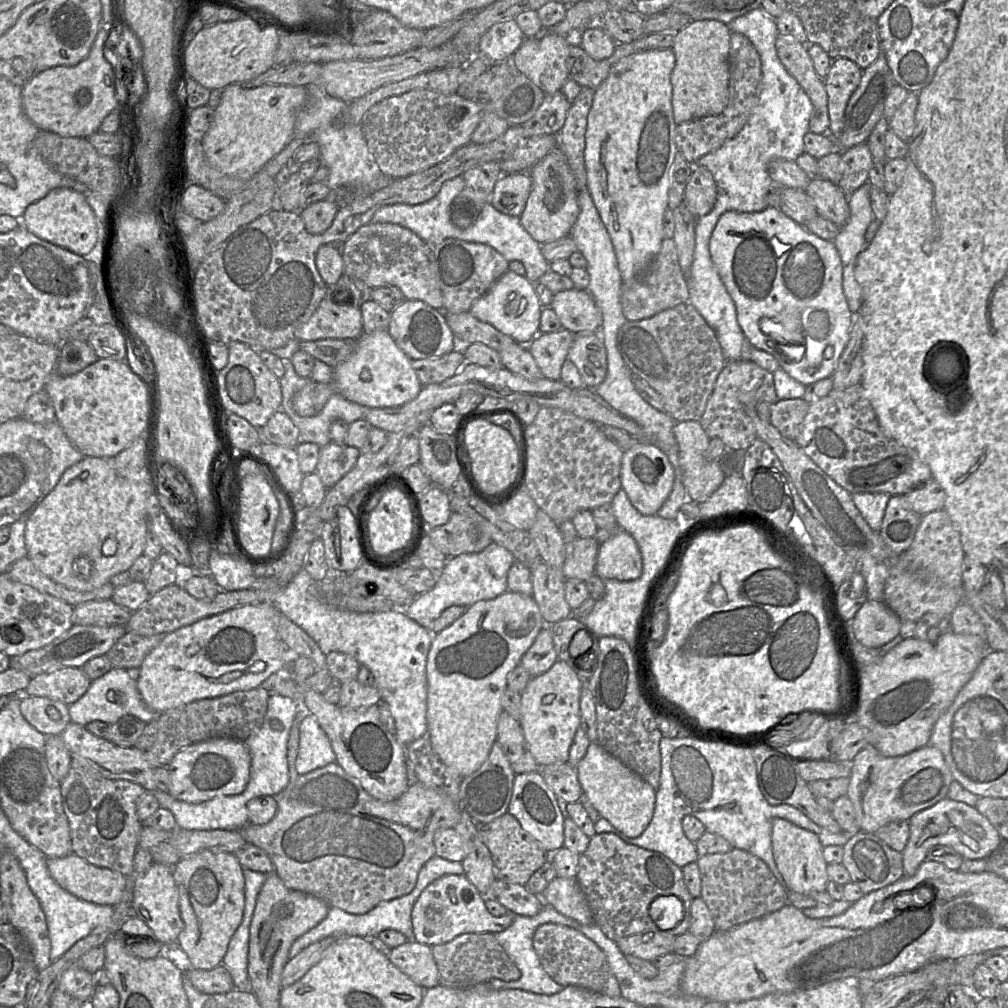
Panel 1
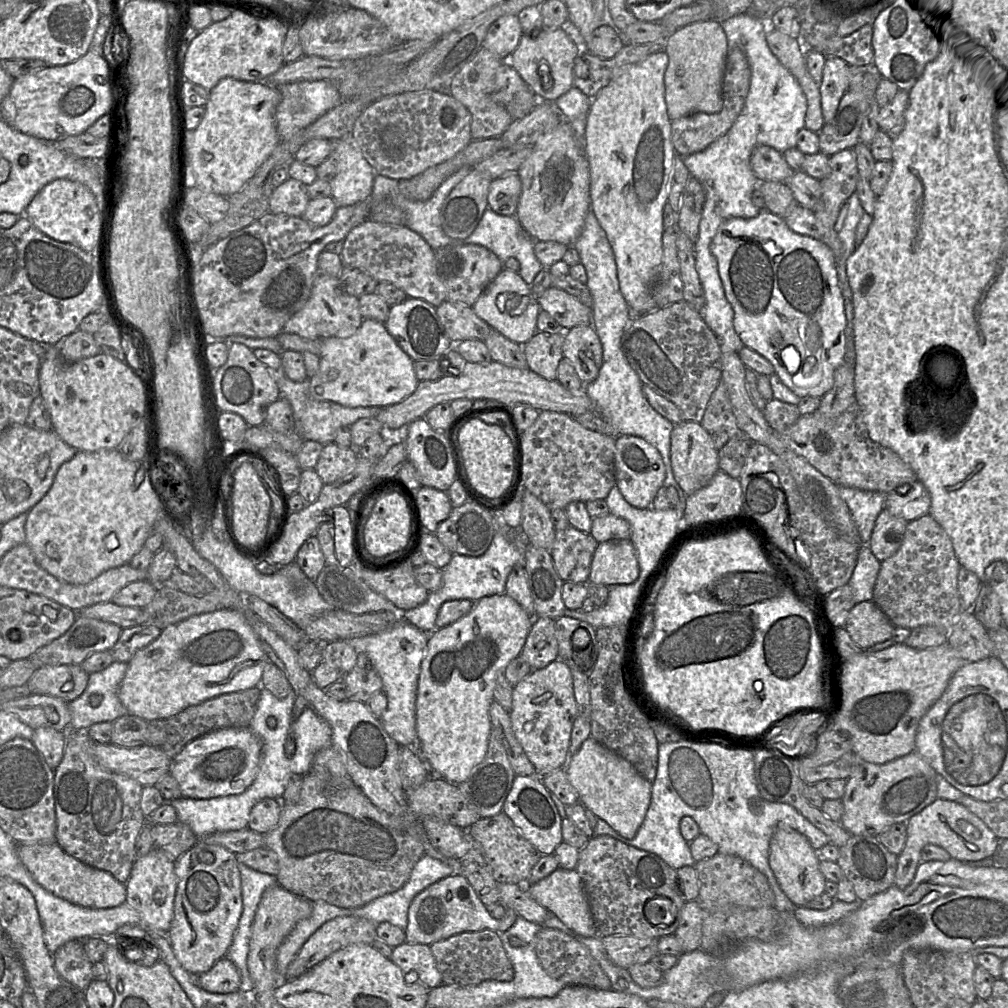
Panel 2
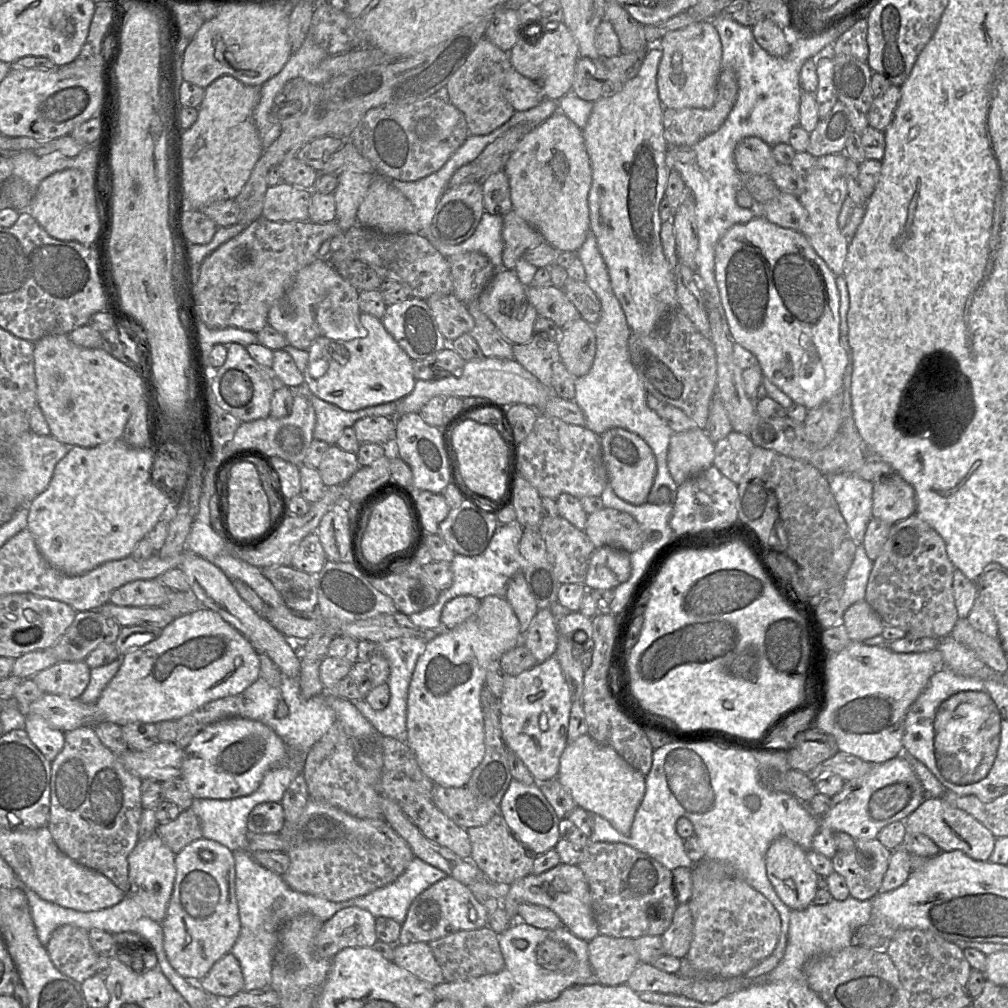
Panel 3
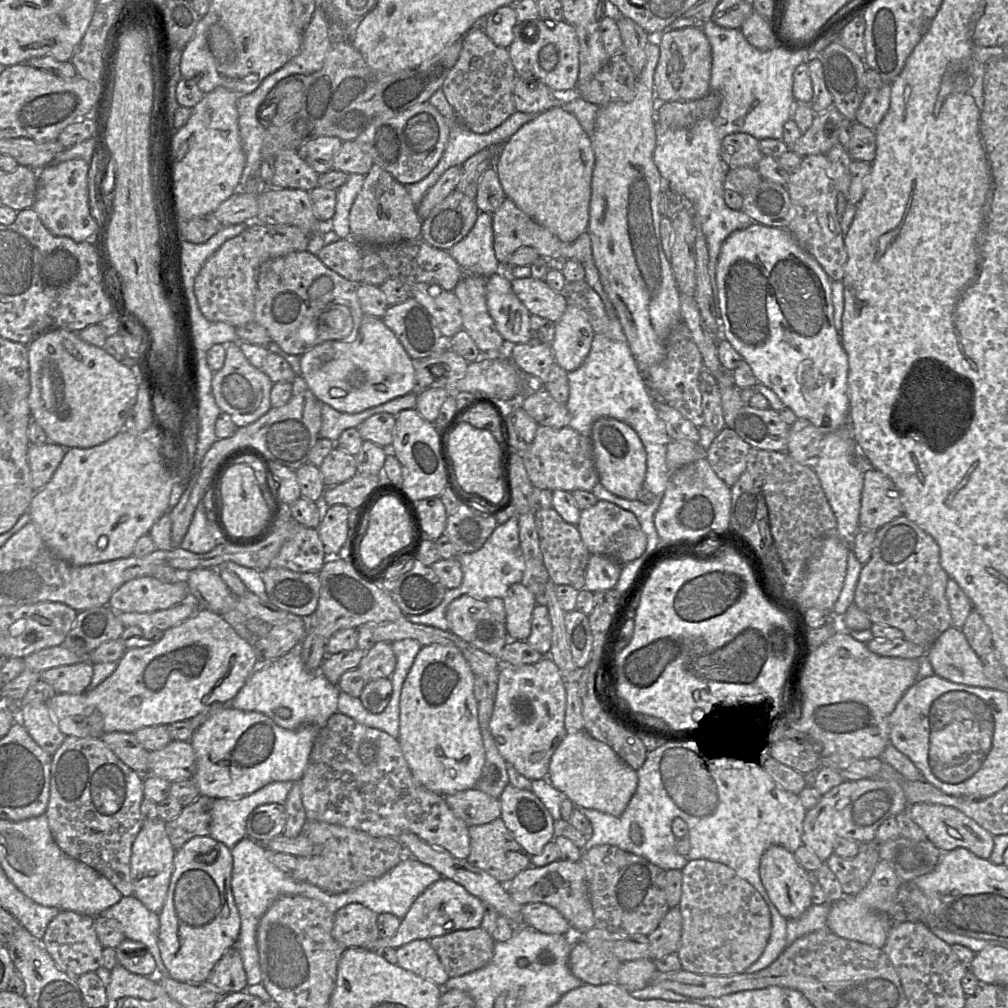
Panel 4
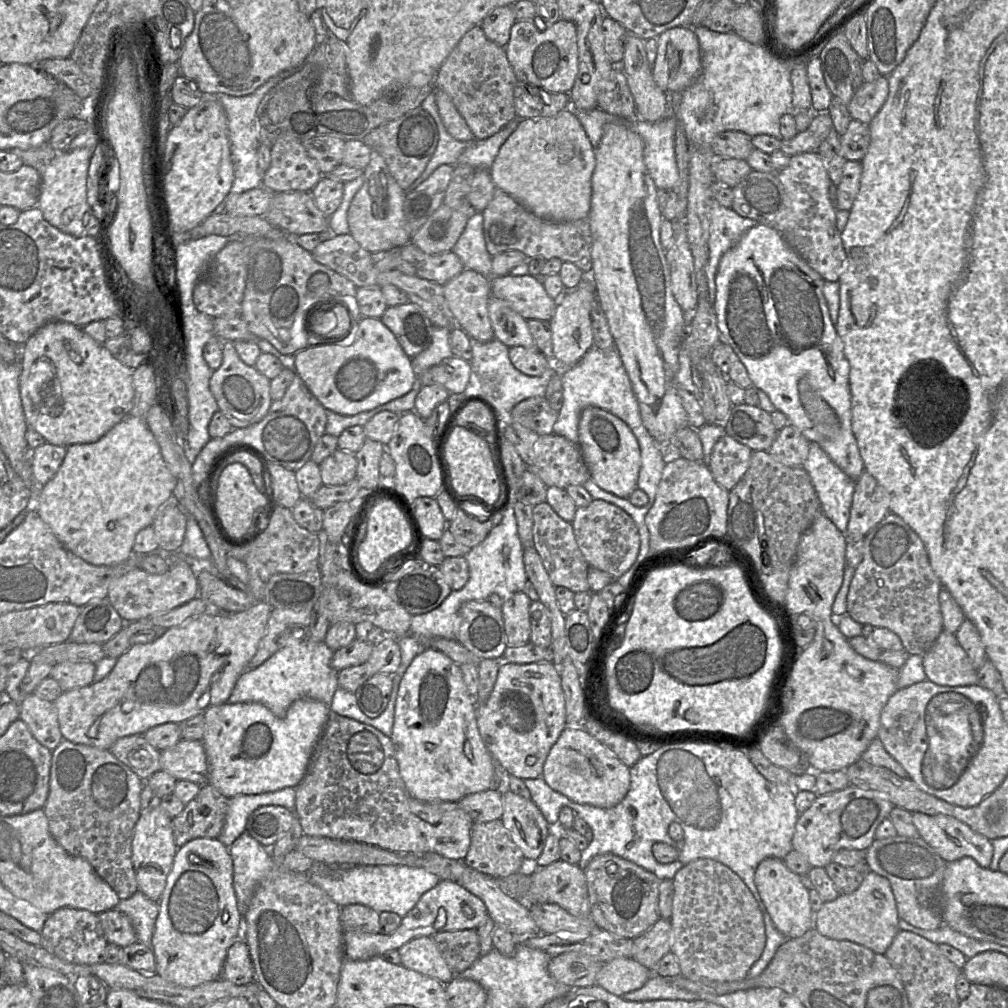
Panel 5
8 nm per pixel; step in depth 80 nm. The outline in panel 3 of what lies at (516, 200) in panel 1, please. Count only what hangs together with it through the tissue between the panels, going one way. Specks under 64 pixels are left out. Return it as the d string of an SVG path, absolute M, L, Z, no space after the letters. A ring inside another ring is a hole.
M504 171L491 174L482 183L484 211L492 215L504 216L513 210L510 187Z

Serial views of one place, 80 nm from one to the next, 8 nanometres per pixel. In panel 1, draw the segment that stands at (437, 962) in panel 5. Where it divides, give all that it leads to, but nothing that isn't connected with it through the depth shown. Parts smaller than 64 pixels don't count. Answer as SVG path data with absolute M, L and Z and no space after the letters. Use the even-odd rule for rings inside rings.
M407 941L392 948L388 959L418 985L430 989L440 984L431 947L416 941Z

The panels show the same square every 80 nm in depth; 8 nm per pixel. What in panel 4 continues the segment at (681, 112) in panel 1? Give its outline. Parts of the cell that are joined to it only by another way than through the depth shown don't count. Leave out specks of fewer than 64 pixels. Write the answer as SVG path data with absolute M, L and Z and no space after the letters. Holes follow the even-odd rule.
M701 28L667 29L657 37L660 49L654 73L654 86L658 102L699 100L710 91L712 56L711 47Z

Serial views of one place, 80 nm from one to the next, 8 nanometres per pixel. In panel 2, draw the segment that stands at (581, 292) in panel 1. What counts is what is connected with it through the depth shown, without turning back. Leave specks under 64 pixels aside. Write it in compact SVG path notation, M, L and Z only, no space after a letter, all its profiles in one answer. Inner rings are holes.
M549 287L537 297L537 301L540 309L556 320L561 331L568 331L578 325L591 324L592 308L559 288Z

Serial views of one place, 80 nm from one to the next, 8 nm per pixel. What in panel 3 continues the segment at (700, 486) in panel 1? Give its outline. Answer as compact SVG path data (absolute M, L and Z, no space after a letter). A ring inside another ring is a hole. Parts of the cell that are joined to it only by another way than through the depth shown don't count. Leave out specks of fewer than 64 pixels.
M695 427L673 433L667 453L667 466L677 485L698 475L713 465L715 443L705 431Z

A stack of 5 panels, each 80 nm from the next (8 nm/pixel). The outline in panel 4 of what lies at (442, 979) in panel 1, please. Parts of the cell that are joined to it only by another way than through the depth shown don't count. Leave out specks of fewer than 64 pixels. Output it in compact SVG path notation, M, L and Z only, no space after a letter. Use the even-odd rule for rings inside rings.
M478 927L427 939L450 978L479 970L493 958L495 941Z

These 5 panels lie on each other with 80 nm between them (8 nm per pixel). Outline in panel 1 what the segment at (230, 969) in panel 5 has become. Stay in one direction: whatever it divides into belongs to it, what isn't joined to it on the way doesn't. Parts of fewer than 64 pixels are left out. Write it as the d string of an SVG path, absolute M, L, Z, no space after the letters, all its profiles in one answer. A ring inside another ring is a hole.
M223 964L211 970L200 970L184 965L184 975L204 994L228 993L234 989L232 976Z

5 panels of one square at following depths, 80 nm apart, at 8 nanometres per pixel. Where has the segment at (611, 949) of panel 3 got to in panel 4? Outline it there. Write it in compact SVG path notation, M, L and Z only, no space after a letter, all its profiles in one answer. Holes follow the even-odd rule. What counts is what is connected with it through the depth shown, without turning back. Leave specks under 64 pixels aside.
M576 941L569 955L571 973L584 984L615 983L621 964L616 957L596 952L583 941Z

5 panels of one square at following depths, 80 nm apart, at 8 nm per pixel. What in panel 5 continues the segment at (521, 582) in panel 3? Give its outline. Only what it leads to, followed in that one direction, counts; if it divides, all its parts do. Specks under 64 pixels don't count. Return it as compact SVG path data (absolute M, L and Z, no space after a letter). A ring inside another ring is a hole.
M516 592L504 601L501 608L508 646L530 642L531 622L529 607L532 600L525 592Z

